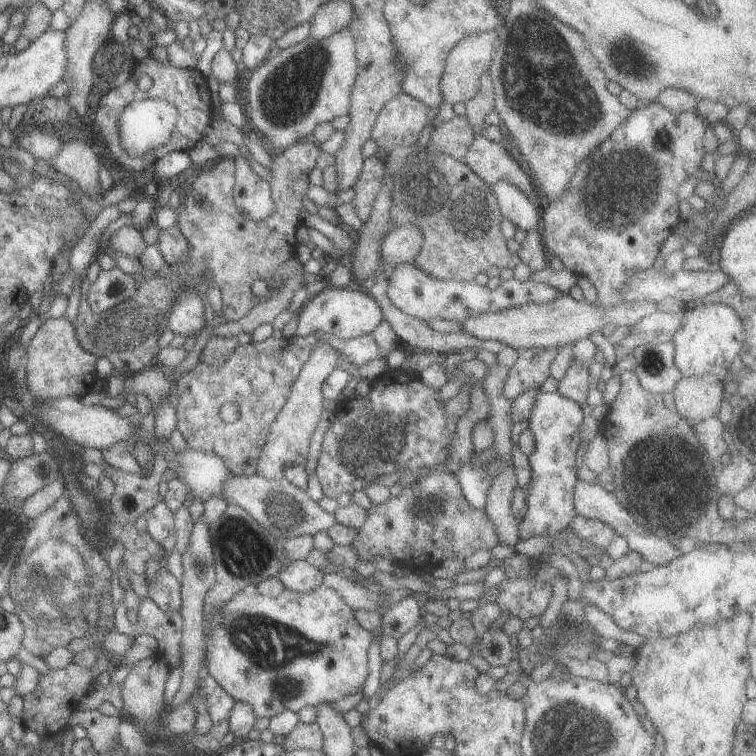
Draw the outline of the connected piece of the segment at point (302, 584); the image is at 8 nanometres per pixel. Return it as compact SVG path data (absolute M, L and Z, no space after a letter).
M304 559L284 564L276 578L283 589L303 593L322 585L322 571L305 562Z

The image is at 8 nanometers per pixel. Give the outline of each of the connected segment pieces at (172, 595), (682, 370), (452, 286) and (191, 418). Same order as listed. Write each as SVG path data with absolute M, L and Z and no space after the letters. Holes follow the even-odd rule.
M166 568L159 569L147 584L147 598L163 612L178 612L180 608L180 583Z
M696 302L686 307L681 316L680 328L670 341L674 345L673 364L680 377L699 377L710 373L722 382L729 365L743 347L743 326L737 312L725 304Z
M410 263L395 264L390 278L387 279L387 289L384 292L387 300L391 302L391 306L395 306L397 310L413 316L423 322L431 319L441 319L445 321L463 322L465 318L483 314L483 312L499 312L499 310L507 310L525 304L545 304L551 300L555 300L560 295L557 288L553 288L549 284L541 284L527 280L519 282L511 278L511 280L500 280L499 285L493 290L489 290L485 285L479 286L472 282L460 282L457 280L433 278L429 274L425 274L417 266Z
M313 333L289 338L270 335L262 342L252 340L238 344L225 362L217 366L199 361L175 384L176 430L185 439L186 447L219 456L231 475L254 475L269 428L285 404L291 384L319 341ZM226 403L236 404L239 408L235 422L224 422L218 416L218 410Z

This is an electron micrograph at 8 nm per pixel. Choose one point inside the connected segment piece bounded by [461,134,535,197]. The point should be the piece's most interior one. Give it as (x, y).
(488, 160)

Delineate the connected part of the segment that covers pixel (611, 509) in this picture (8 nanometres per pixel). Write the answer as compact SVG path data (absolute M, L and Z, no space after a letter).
M576 480L572 490L572 502L575 514L601 521L610 526L616 535L625 539L628 550L636 552L643 561L651 562L653 566L659 566L659 564L667 564L671 558L679 556L679 552L673 544L657 538L655 534L651 534L651 532L647 532L645 528L639 526L632 514L617 502L615 495L612 492L605 491L601 485L594 482L587 484Z

